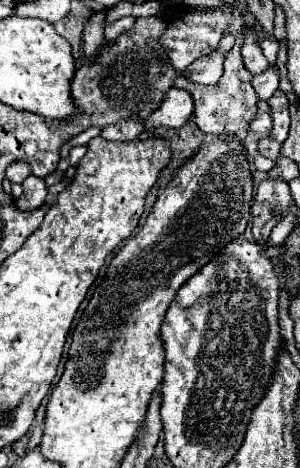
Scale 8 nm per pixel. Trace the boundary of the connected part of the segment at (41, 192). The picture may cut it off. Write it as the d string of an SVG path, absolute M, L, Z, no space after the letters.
M29 176L23 182L23 196L17 200L19 210L37 210L39 206L43 206L47 200L47 184L43 178L37 176Z

